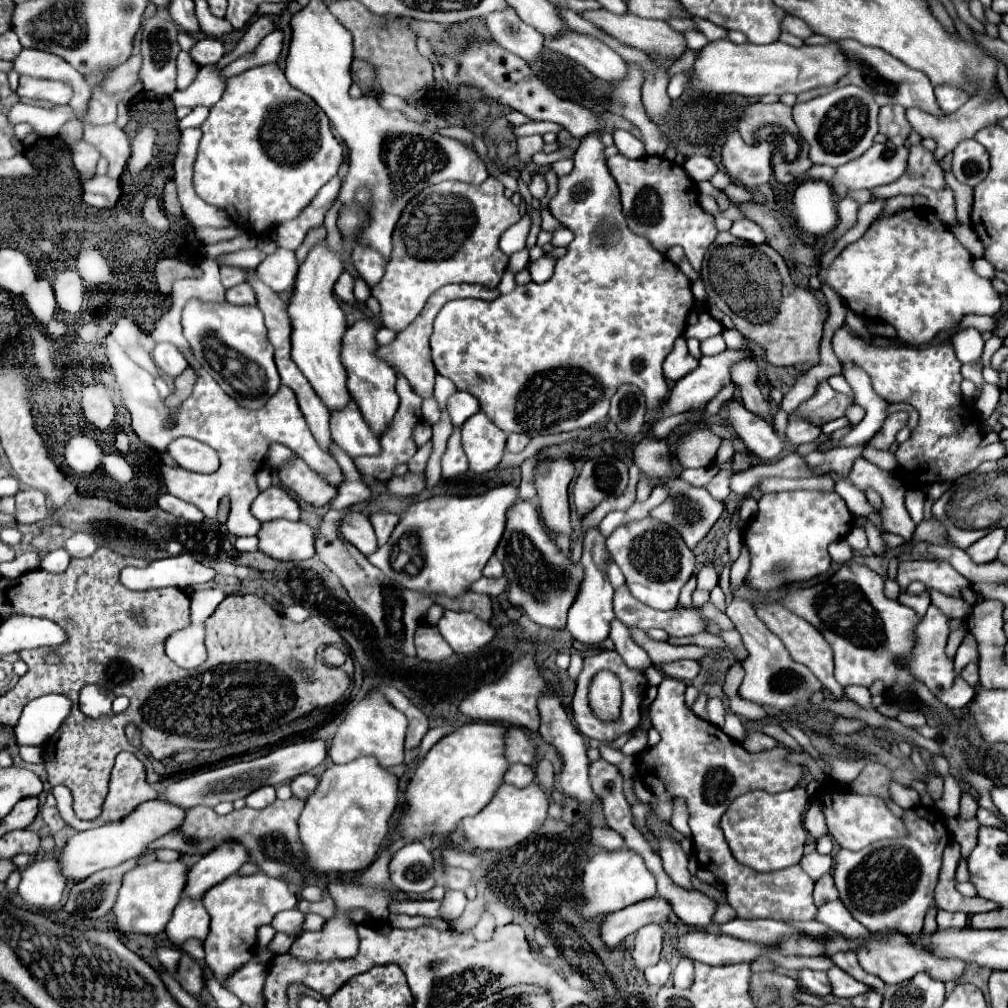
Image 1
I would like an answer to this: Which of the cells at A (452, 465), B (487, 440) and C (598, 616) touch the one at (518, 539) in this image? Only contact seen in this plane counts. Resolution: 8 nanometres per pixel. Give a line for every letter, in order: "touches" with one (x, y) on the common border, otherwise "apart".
A: apart
B: apart
C: touches (576, 593)

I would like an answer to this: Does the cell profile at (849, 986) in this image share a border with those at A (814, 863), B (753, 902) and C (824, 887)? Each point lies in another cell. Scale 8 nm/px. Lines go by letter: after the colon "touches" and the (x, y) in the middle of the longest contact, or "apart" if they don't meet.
A: apart
B: apart
C: apart

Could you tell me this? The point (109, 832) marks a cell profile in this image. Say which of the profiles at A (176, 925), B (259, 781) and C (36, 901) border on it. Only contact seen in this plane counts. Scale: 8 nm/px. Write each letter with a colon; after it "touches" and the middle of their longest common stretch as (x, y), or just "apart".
A: apart
B: touches (170, 804)
C: touches (59, 870)

